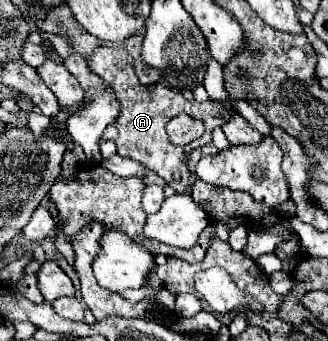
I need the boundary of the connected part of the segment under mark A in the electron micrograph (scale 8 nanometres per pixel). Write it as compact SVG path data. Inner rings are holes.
M99 46L95 48L95 52L89 58L89 70L93 74L97 74L99 78L103 78L113 90L115 96L121 104L121 114L115 122L115 128L119 130L119 138L117 138L117 152L121 156L129 156L141 164L147 164L149 170L157 172L161 178L165 178L169 184L173 184L173 172L183 172L183 182L179 182L179 188L185 188L189 172L183 170L183 162L181 156L191 152L197 146L209 144L211 142L211 132L217 126L223 126L231 114L231 110L221 108L215 102L189 102L185 100L179 92L173 92L169 88L165 88L163 84L155 84L155 86L143 86L135 72L133 72L133 64L131 64L131 56L127 50L123 48L109 48L109 46ZM177 114L189 114L193 118L199 118L199 114L205 114L205 118L199 118L205 124L205 134L197 140L193 140L187 146L175 146L171 144L165 126L167 122L177 116Z

